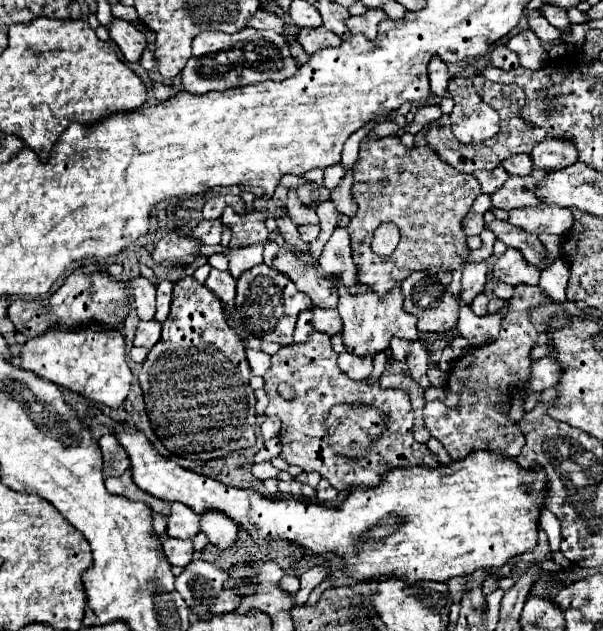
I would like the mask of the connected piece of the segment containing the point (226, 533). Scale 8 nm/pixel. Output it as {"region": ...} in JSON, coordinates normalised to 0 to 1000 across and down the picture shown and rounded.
{"region":[[[342,808],[332,815],[332,840],[345,849],[348,862],[378,868],[391,856],[395,834],[375,815],[365,815],[365,808]]]}

